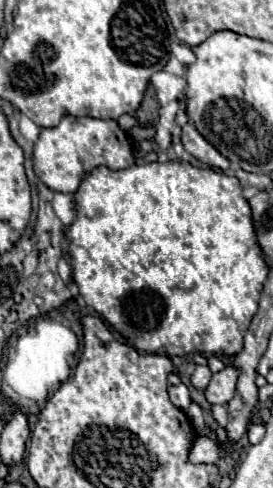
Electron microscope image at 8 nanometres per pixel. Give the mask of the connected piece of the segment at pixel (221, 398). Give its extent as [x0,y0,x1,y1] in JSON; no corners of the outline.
[204,365,238,405]

